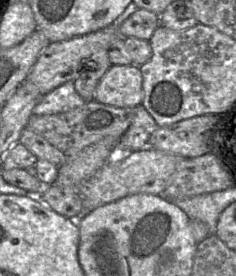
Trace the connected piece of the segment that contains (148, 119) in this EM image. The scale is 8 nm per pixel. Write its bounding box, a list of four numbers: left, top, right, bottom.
[120,104,159,152]

